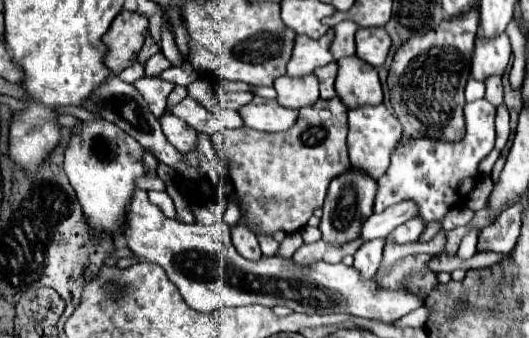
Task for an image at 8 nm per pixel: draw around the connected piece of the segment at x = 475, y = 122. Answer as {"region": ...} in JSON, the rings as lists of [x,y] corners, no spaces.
{"region":[[[485,98],[465,104],[467,132],[459,142],[441,142],[433,138],[405,138],[393,154],[389,170],[377,180],[379,192],[375,198],[375,212],[383,212],[391,204],[411,200],[417,206],[417,216],[423,222],[441,220],[453,202],[465,202],[479,180],[479,162],[495,146],[495,106]]]}

